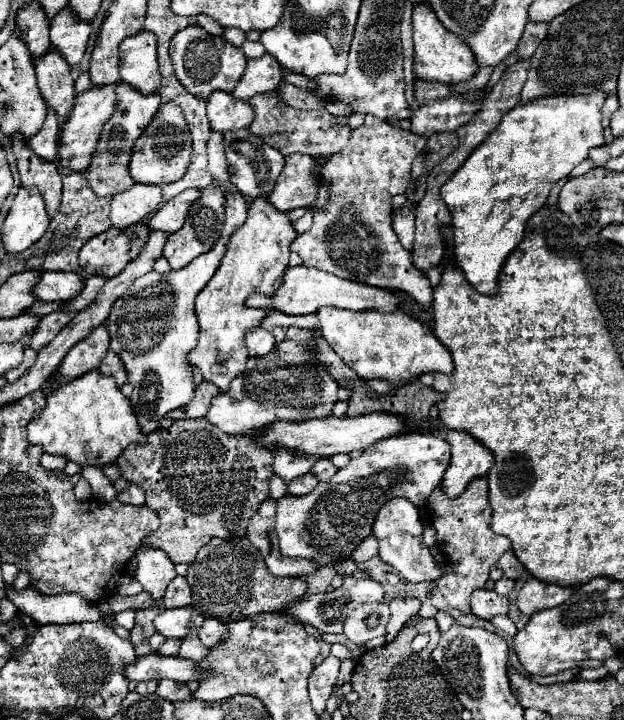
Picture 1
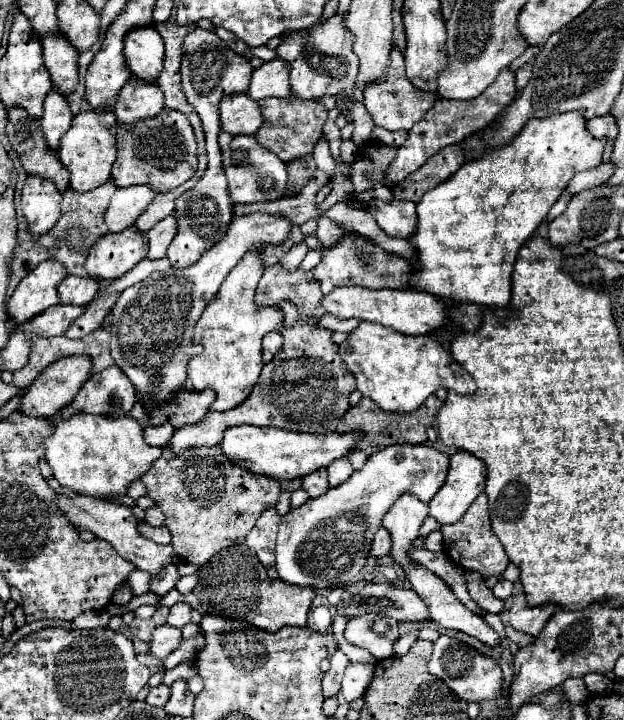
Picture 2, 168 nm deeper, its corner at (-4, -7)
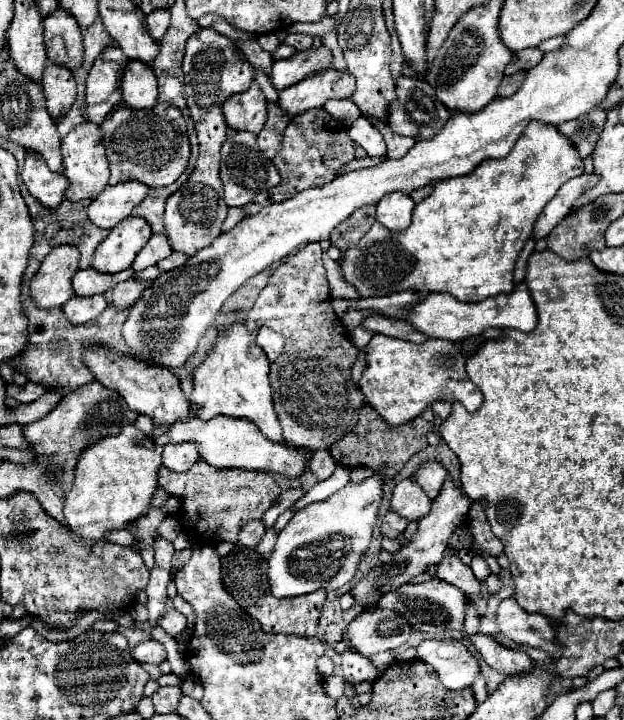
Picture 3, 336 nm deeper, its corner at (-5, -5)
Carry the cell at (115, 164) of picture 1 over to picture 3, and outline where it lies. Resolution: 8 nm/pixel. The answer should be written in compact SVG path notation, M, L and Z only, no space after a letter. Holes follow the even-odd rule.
M128 62L120 88L130 108L154 108L158 102L158 78L154 70L142 62Z

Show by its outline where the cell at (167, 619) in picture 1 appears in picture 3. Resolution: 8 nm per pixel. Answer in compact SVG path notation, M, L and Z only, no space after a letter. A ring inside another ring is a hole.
M146 640L140 642L134 650L132 650L134 660L138 662L148 662L148 664L160 664L166 660L166 650L158 640Z

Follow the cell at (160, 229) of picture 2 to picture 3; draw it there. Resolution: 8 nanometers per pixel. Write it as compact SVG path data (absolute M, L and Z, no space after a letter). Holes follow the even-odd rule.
M152 234L152 238L148 240L148 244L138 252L132 270L142 270L148 266L154 266L158 260L168 258L172 254L172 248L168 244L166 234Z

